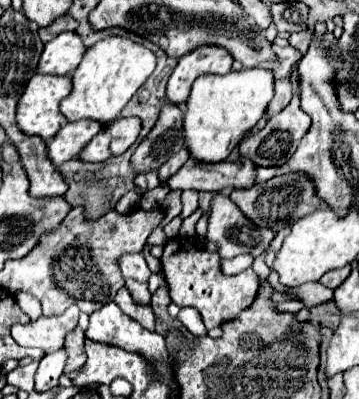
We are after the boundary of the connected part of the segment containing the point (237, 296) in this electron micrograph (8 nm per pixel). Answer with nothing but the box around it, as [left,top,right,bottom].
[160,237,260,329]

